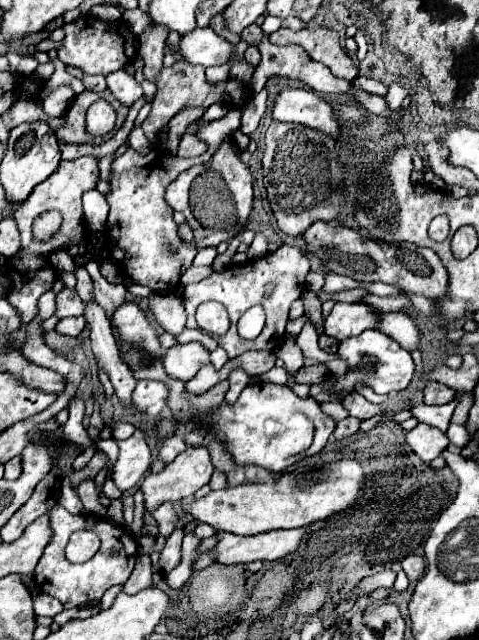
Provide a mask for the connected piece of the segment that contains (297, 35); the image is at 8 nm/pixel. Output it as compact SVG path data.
M279 28L277 32L269 34L269 40L277 46L287 46L287 44L301 46L311 60L325 64L337 78L345 78L345 80L357 78L357 66L343 52L339 44L339 36L333 30L303 28L295 32L289 28Z

